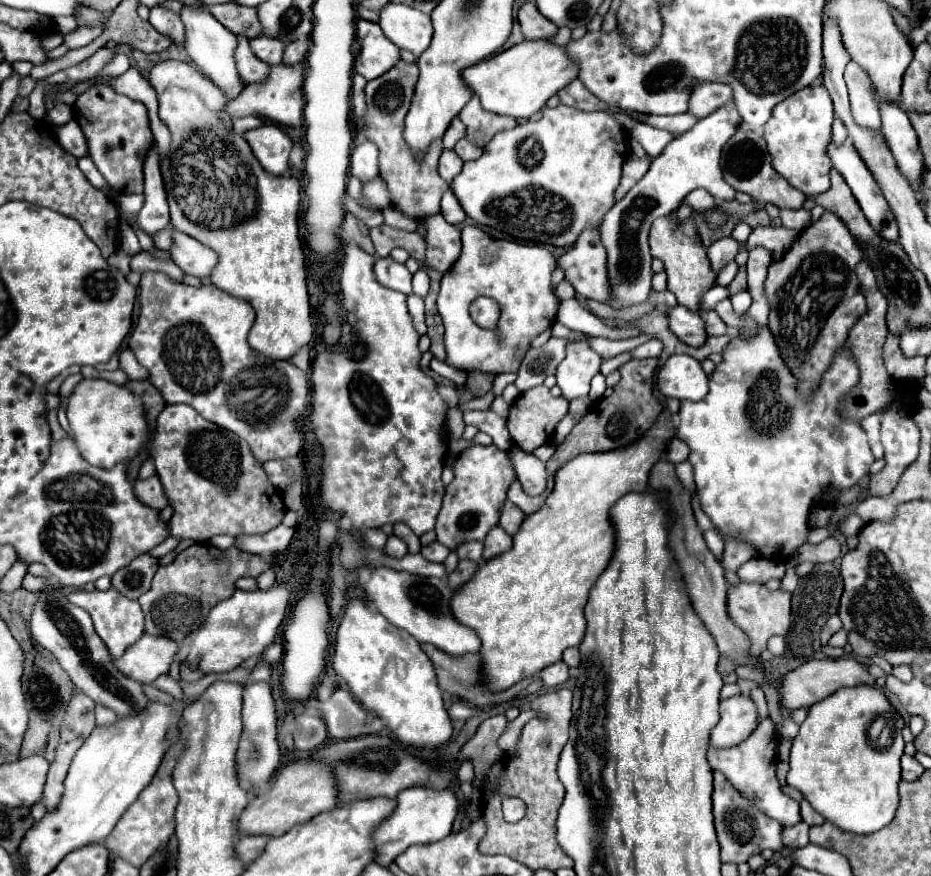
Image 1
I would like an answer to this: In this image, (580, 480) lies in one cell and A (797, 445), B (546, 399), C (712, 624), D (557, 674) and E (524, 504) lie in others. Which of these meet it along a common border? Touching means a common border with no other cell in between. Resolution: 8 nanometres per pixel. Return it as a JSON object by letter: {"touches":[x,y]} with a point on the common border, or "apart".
{"A":{"touches":[675,426]},"B":"apart","C":{"touches":[649,471]},"D":{"touches":[548,666]},"E":{"touches":[544,501]}}

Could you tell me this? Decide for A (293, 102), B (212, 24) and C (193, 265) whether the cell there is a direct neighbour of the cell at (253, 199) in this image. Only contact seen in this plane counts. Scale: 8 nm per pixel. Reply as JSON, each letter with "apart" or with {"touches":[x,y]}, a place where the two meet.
{"A":{"touches":[227,111]},"B":{"touches":[212,81]},"C":{"touches":[202,244]}}

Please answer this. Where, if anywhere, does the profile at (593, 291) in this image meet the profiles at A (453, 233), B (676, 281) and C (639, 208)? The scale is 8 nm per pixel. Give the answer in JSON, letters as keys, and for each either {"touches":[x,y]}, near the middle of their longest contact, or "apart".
{"A":"apart","B":"apart","C":{"touches":[605,263]}}

